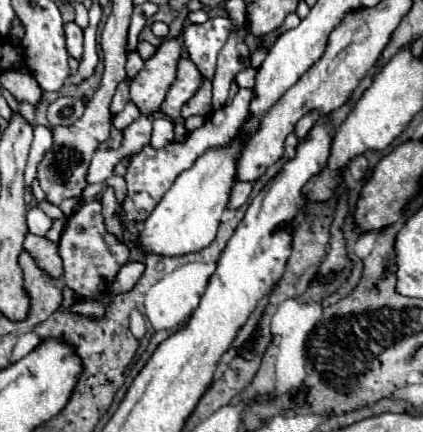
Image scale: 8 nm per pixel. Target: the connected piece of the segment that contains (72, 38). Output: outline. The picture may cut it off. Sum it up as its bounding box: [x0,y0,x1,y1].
[64,23,84,59]

